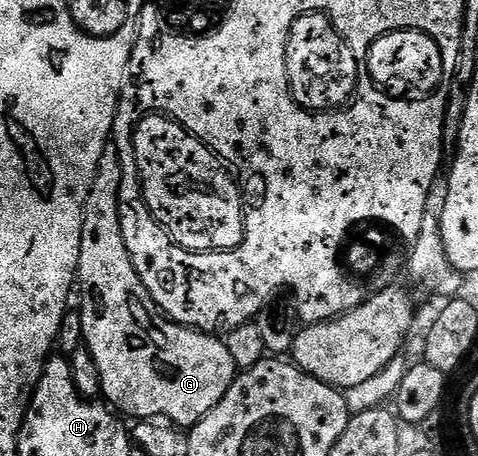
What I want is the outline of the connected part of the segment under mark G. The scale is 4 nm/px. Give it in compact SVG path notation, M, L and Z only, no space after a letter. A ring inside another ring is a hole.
M113 143L104 146L104 154L100 158L86 199L86 208L82 212L82 241L76 273L76 292L77 295L78 292L82 295L80 315L84 347L90 351L96 362L96 370L100 370L102 396L119 413L127 412L130 416L138 416L134 418L142 422L161 418L179 429L189 430L206 417L208 410L218 405L220 398L224 398L224 394L232 386L236 375L234 359L232 354L228 354L225 339L210 336L207 332L197 332L195 328L185 328L152 307L148 290L142 285L142 279L132 266L132 258L124 246L120 230L118 195L124 186L124 180L122 164L118 161L118 152L114 147Z

